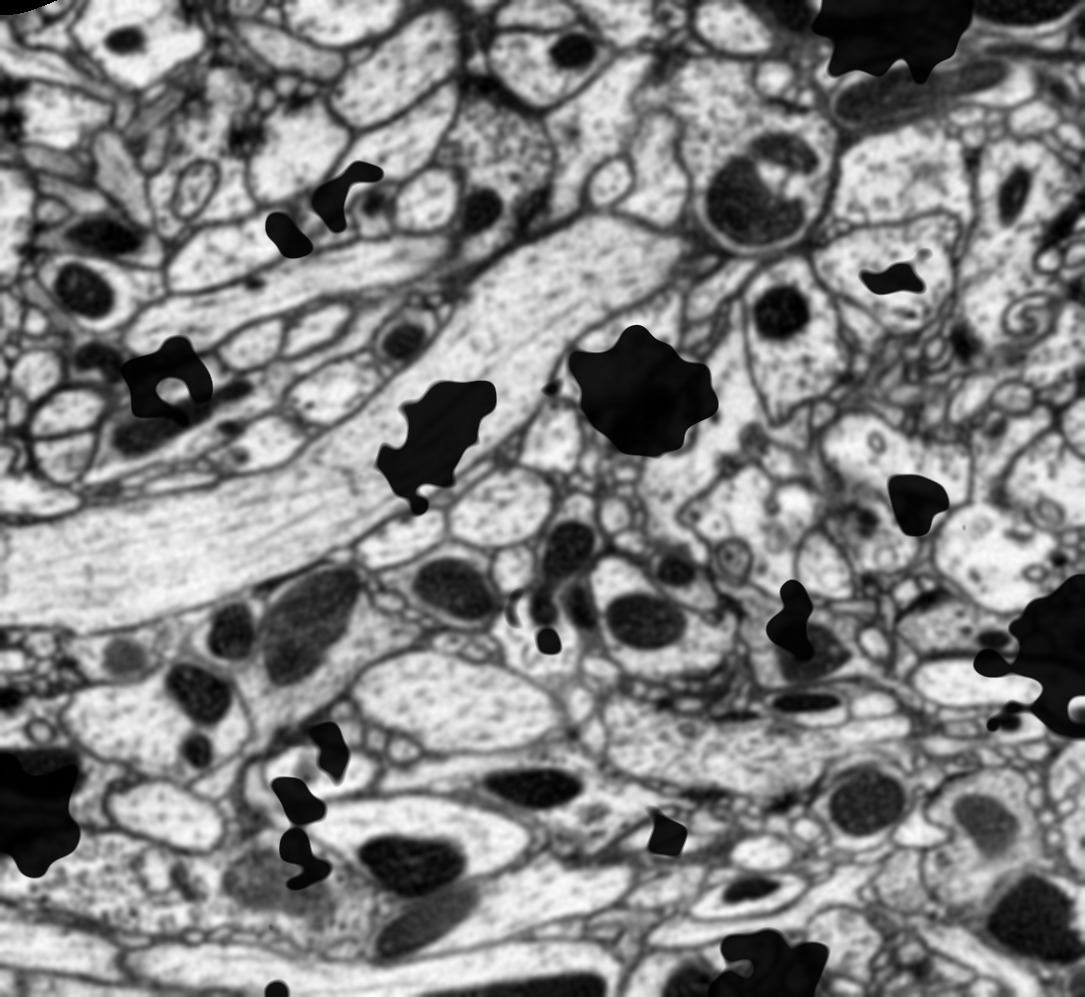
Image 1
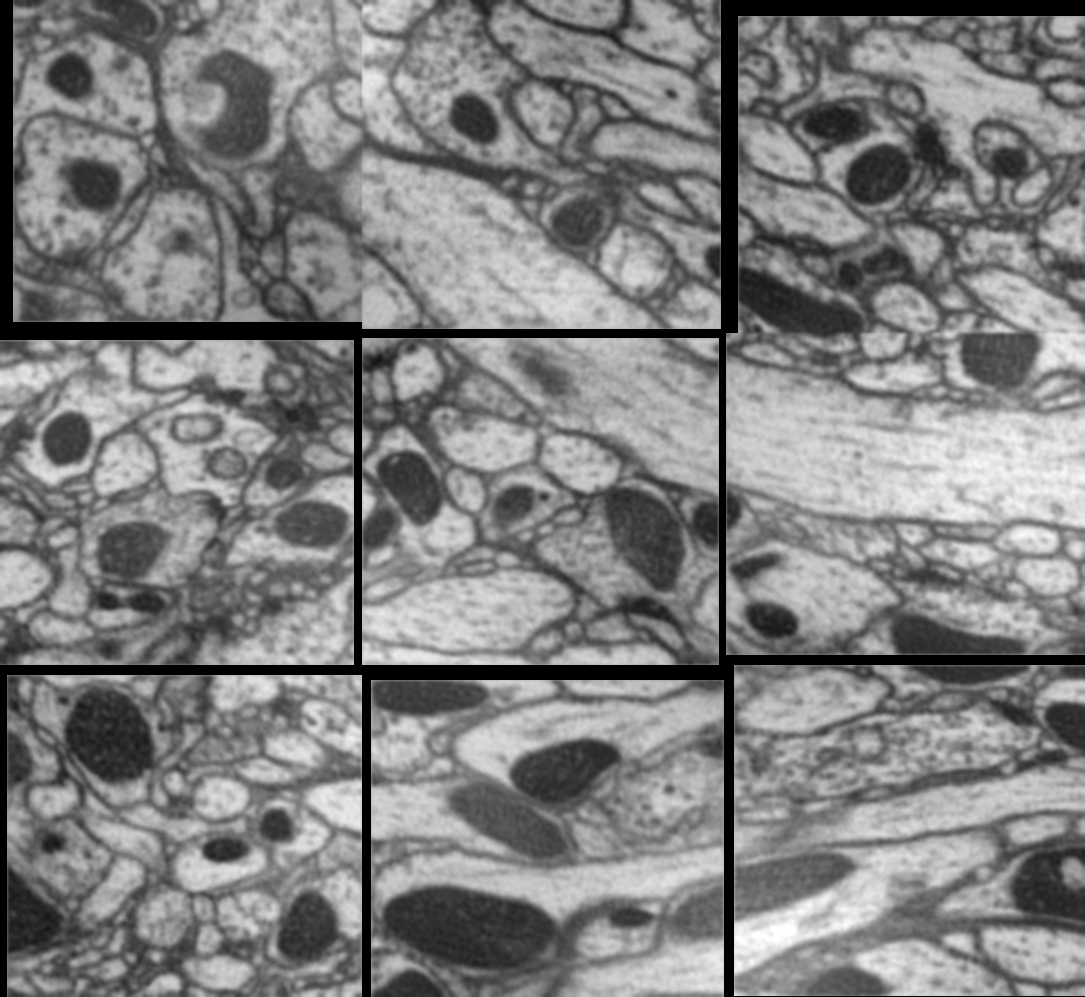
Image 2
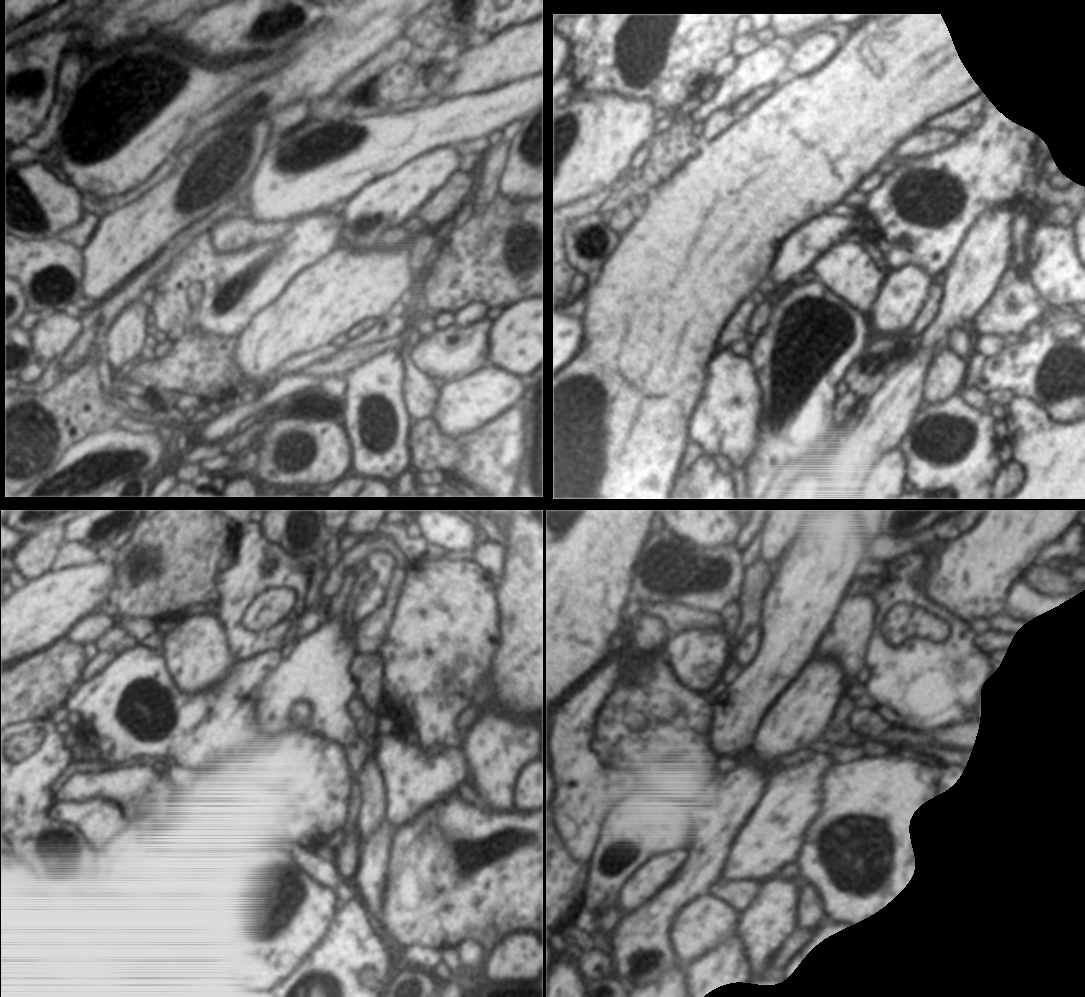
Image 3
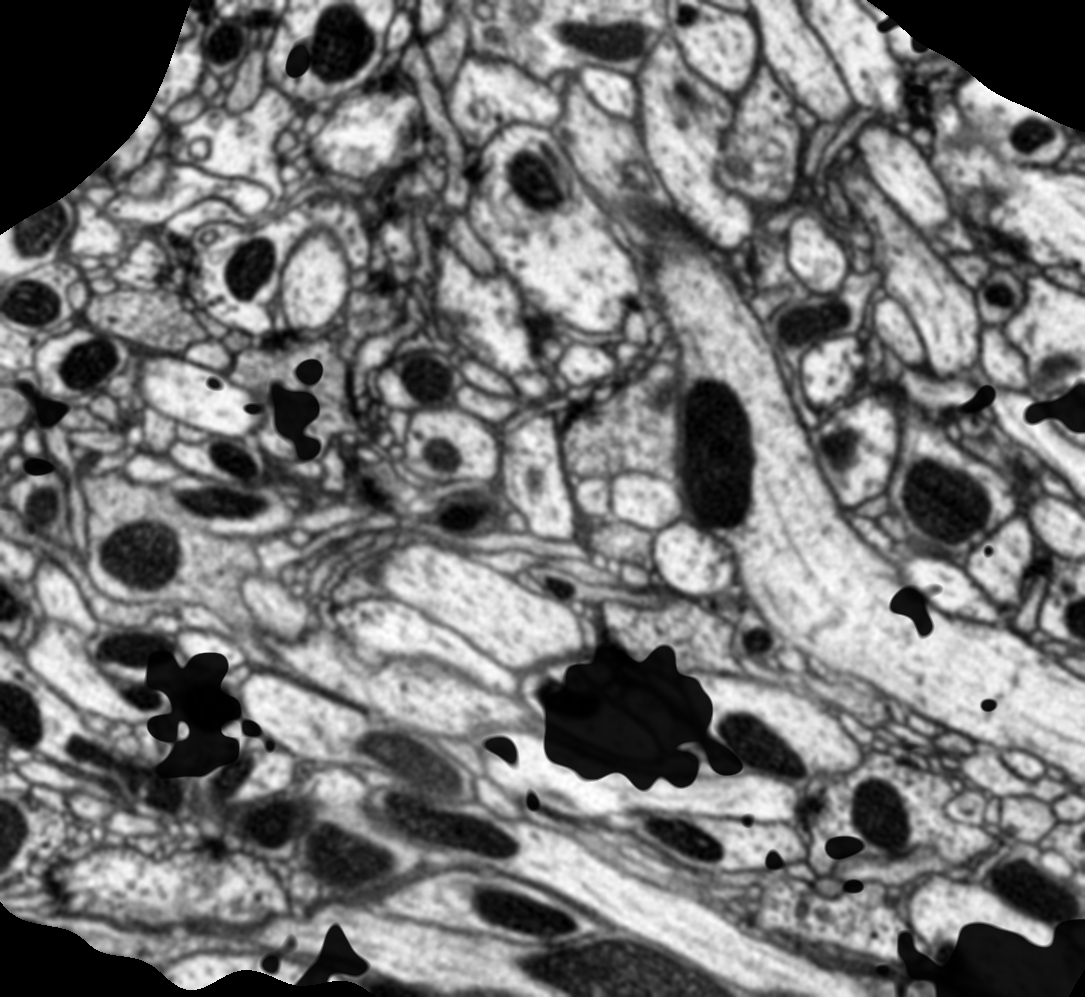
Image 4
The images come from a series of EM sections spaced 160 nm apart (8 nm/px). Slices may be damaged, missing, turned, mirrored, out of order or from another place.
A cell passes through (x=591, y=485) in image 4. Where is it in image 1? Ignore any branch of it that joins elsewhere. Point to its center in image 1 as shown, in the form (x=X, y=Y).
(x=513, y=567)

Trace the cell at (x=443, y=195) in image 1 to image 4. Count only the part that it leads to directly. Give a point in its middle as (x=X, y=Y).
(x=819, y=262)

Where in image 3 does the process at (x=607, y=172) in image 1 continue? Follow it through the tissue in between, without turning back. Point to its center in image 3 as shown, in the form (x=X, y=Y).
(x=532, y=789)

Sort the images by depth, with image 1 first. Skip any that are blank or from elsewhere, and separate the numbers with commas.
1, 2, 3, 4

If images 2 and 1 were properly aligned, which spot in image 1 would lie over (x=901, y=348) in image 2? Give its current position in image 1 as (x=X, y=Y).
(x=42, y=475)

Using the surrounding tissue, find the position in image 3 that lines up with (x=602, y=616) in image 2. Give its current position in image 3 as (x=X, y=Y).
(x=434, y=214)

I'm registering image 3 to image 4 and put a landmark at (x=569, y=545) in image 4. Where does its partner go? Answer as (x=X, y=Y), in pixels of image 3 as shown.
(x=400, y=363)

